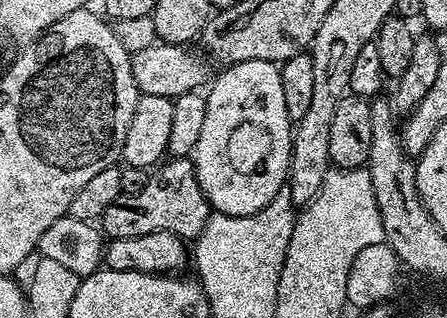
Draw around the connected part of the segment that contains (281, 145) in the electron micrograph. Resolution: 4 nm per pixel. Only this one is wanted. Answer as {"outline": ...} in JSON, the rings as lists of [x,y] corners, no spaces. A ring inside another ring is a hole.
{"outline":[[[241,61],[240,63],[236,63],[235,65],[225,66],[221,70],[223,73],[213,78],[209,82],[208,90],[210,89],[210,93],[207,92],[205,94],[206,98],[206,106],[204,107],[204,124],[202,129],[200,130],[200,139],[196,139],[196,147],[194,148],[194,152],[192,154],[192,160],[194,162],[194,170],[196,171],[196,179],[200,183],[200,187],[204,191],[204,195],[208,199],[208,203],[210,204],[211,210],[215,213],[223,213],[224,215],[230,216],[248,216],[252,215],[254,212],[260,212],[262,208],[267,207],[268,203],[272,202],[272,199],[275,198],[277,193],[281,191],[281,189],[287,184],[289,175],[290,175],[290,143],[292,140],[292,122],[290,120],[290,116],[288,115],[288,107],[284,107],[284,87],[280,84],[280,68],[273,61]]]}

